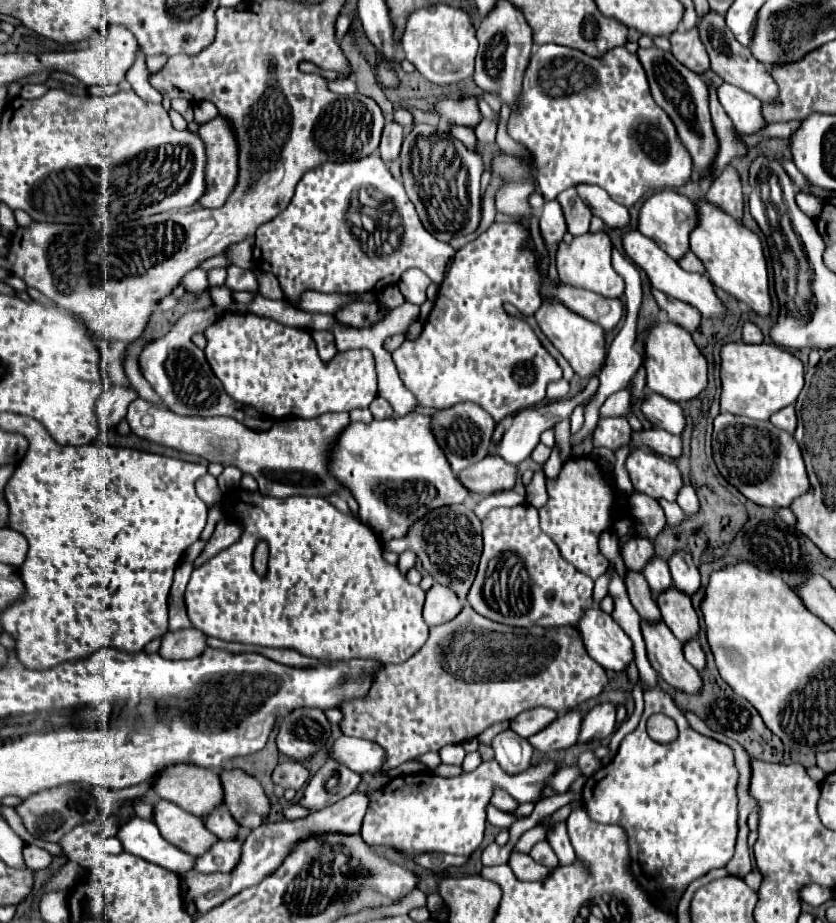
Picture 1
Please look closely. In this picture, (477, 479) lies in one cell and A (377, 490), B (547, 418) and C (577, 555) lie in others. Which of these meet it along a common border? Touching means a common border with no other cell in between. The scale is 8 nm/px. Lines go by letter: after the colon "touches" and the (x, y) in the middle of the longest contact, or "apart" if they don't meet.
A: touches (462, 485)
B: touches (502, 459)
C: apart

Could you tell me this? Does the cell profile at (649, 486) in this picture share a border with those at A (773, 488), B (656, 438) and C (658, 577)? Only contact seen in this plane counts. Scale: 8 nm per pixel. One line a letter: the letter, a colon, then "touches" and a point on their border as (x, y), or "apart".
A: apart
B: touches (649, 450)
C: apart

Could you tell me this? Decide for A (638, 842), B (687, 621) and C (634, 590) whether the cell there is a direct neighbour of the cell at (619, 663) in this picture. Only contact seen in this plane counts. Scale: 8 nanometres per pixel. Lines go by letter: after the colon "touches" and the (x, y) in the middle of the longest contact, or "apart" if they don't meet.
A: touches (625, 633)
B: apart
C: apart

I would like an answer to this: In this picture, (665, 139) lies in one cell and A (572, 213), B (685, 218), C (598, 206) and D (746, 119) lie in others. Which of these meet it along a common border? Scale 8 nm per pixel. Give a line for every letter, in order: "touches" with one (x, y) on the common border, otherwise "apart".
A: touches (564, 190)
B: touches (659, 190)
C: touches (604, 190)
D: apart

